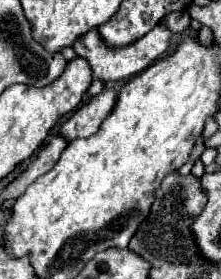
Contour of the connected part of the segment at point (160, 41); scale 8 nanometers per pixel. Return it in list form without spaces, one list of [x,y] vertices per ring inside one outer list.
[[[158,25],[152,31],[148,31],[142,39],[126,45],[126,47],[110,47],[104,43],[104,39],[100,37],[98,29],[88,31],[86,35],[82,35],[82,39],[78,39],[78,43],[74,43],[74,51],[84,57],[90,63],[92,69],[92,79],[100,79],[100,81],[126,81],[130,77],[134,77],[136,73],[142,73],[146,67],[150,67],[154,61],[160,59],[162,53],[168,51],[172,33],[164,27]]]

